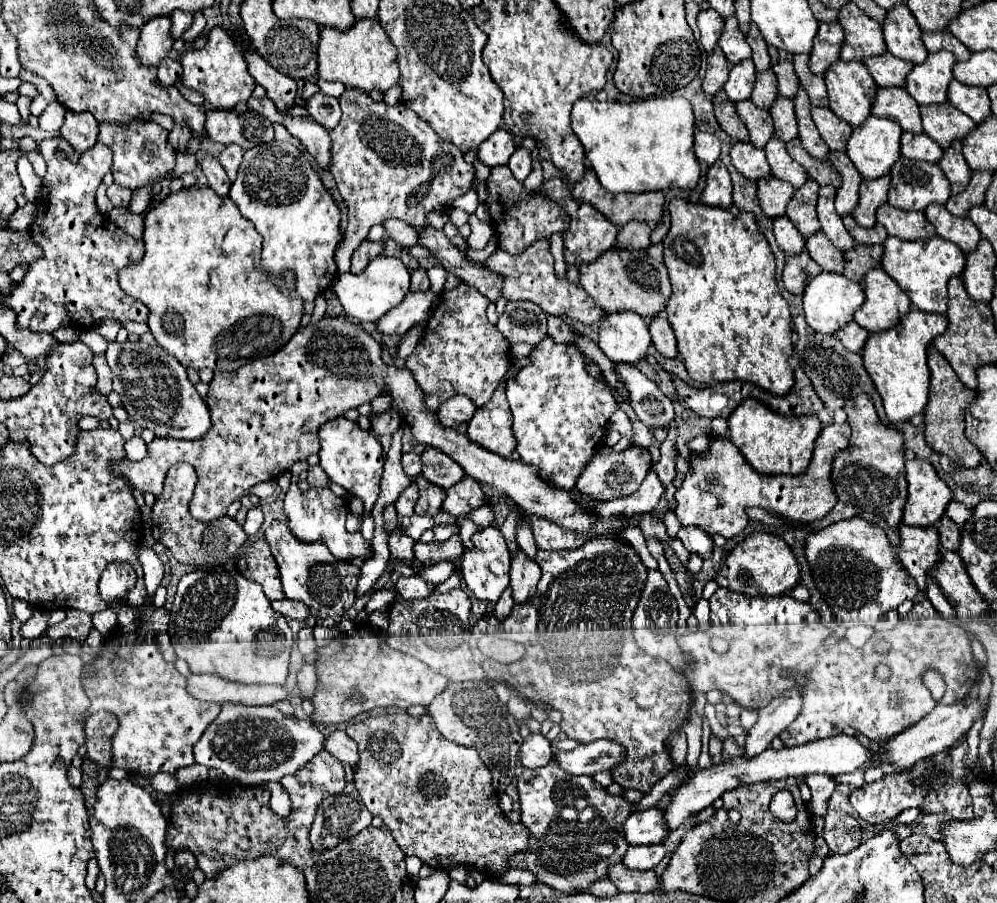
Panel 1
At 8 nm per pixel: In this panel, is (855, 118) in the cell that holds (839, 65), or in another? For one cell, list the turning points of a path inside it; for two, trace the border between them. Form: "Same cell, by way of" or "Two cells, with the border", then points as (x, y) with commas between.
Same cell, by way of (863, 105)

